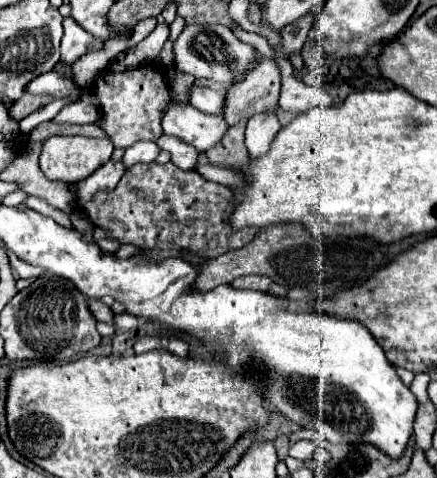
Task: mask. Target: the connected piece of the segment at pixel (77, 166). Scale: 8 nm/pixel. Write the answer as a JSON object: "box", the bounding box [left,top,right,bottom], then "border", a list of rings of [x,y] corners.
{"box":[40,136,114,182],"border":[[[52,136],[40,152],[40,168],[48,180],[80,182],[106,164],[112,156],[114,144],[108,138],[86,138],[86,136]]]}

